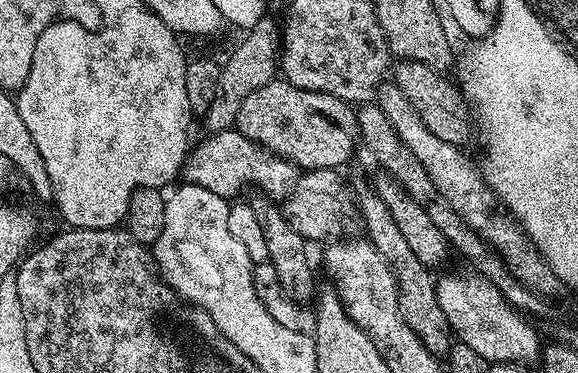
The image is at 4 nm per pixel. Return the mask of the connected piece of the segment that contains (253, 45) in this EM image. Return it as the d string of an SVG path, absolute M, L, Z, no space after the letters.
M269 18L260 20L255 27L249 28L242 39L242 44L221 64L220 85L218 95L208 105L204 116L206 131L229 131L237 124L238 114L244 101L256 89L268 85L276 77L280 67L280 27L277 22L270 23Z

